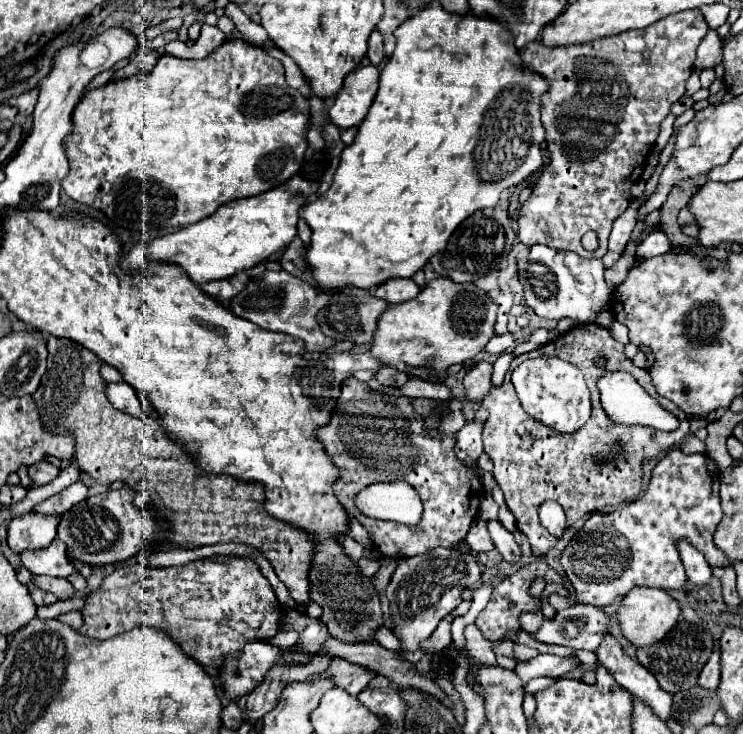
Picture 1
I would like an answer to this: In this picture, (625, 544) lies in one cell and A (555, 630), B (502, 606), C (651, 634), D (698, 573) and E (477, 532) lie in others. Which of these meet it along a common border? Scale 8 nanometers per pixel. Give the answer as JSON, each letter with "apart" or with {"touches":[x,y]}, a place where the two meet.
{"A":{"touches":[575,605]},"B":{"touches":[567,579]},"C":{"touches":[643,586]},"D":{"touches":[695,549]},"E":"apart"}

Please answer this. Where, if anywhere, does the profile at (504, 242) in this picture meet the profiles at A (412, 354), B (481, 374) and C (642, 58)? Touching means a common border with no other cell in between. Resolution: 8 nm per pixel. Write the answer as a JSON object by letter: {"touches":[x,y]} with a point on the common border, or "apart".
{"A":{"touches":[456,281]},"B":"apart","C":{"touches":[515,233]}}

